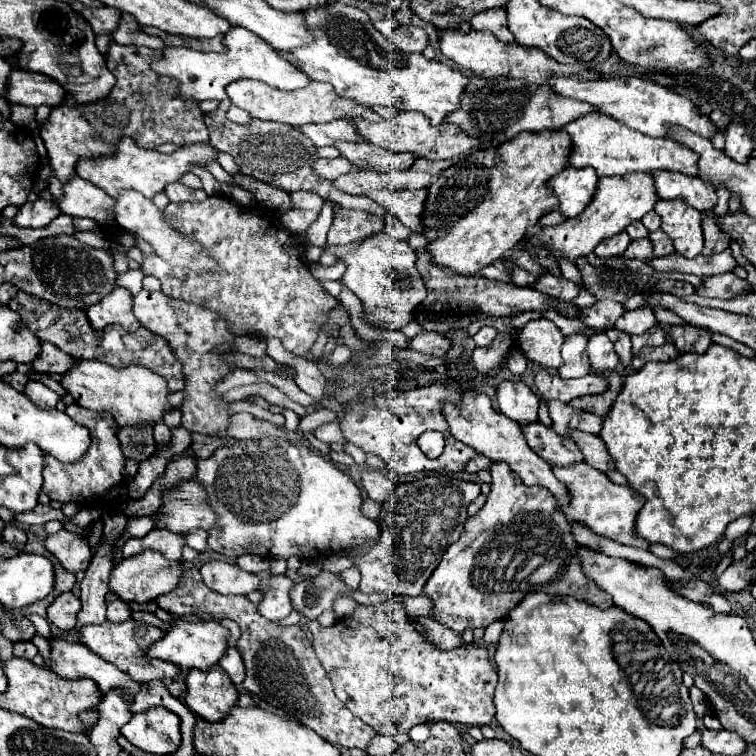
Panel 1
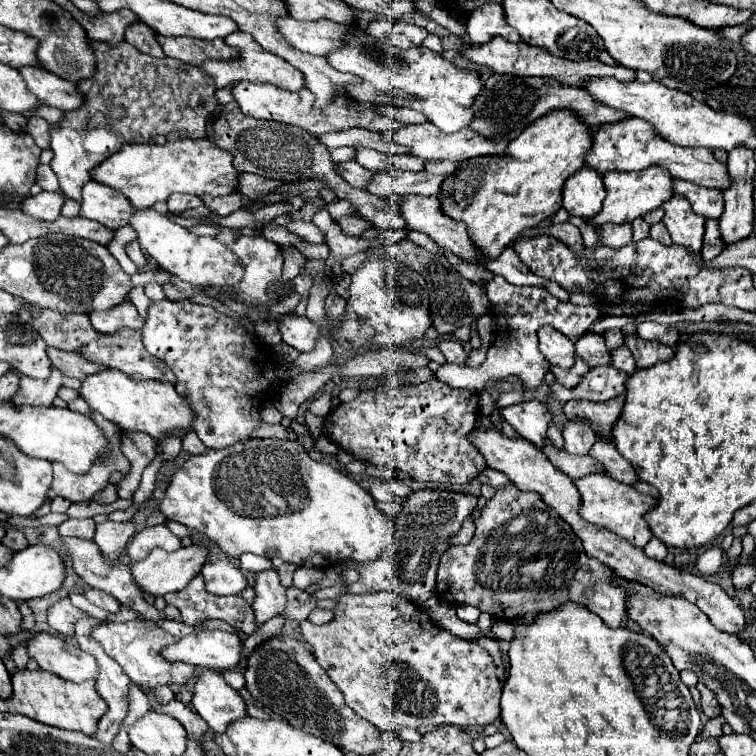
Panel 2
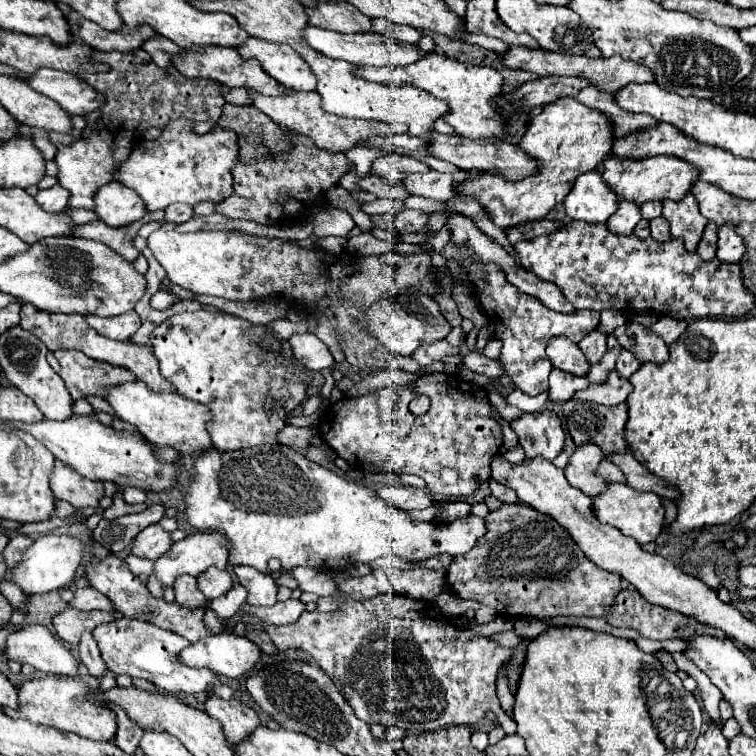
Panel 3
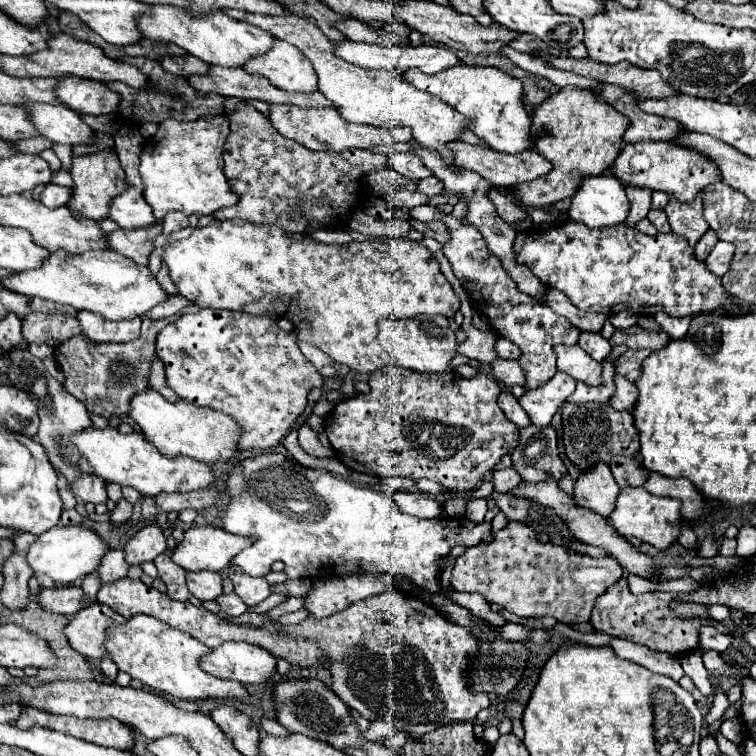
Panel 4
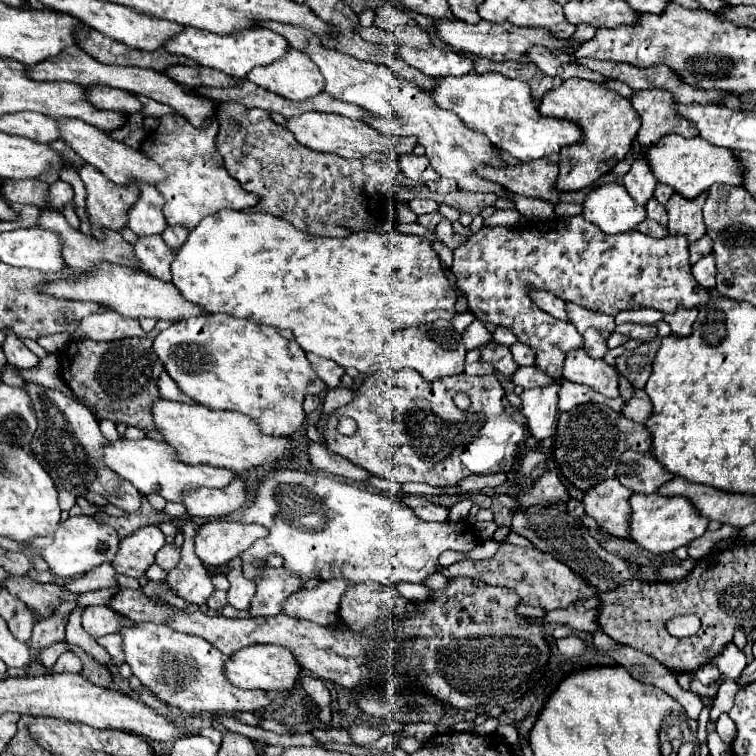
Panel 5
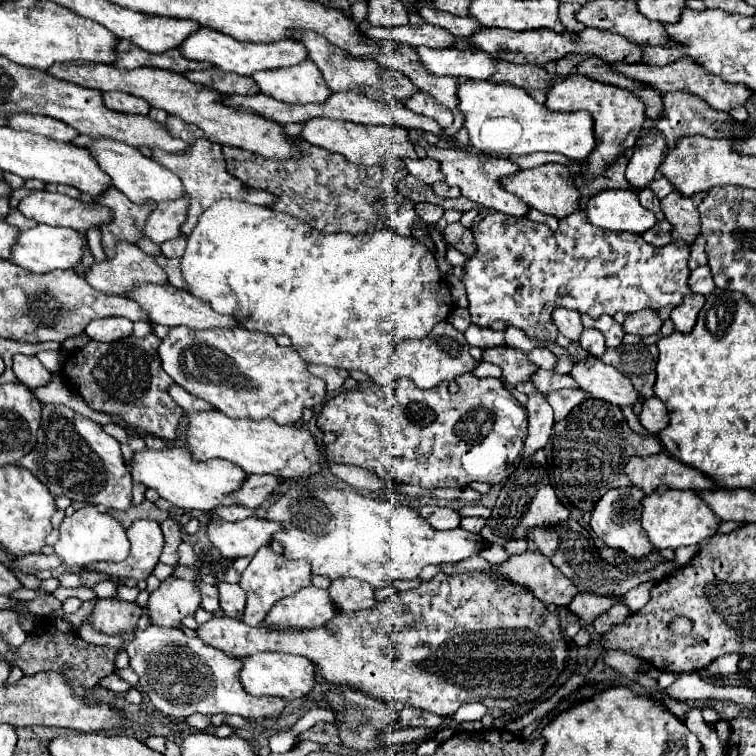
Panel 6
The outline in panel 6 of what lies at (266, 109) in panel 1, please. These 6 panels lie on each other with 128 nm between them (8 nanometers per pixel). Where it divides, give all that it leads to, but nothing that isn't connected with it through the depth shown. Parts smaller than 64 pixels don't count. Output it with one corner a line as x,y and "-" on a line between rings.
312,118
302,124
302,138
314,146
326,148
328,152
342,154
348,162
354,162
360,166
380,164
392,156
398,156
398,158
416,156
414,144
408,140
408,130
400,126
364,126
364,124
354,124
346,120
334,120
334,118

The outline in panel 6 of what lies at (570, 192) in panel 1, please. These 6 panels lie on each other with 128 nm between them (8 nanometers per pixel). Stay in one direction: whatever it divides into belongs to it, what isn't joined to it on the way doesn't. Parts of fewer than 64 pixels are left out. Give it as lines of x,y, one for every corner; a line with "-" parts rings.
602,190
588,200
588,220
602,230
642,234
656,224
656,216
648,212
632,190

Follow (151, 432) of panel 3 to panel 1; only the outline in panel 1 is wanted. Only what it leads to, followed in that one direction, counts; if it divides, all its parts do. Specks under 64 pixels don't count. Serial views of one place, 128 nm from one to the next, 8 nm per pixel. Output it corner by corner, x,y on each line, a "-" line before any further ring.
76,360
76,364
62,374
60,384
68,394
72,394
76,404
88,410
110,412
118,422
118,426
140,424
140,422
154,424
154,422
160,422
166,412
174,410
168,404
170,390
164,384
164,378
144,366
128,366
128,368
116,370
114,366
108,366
98,360

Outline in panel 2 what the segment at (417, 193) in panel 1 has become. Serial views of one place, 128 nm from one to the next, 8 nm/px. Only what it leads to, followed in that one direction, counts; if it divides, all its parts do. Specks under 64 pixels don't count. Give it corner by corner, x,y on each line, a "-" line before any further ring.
400,196
398,210
410,230
428,234
438,246
470,264
476,262
476,248
472,248
464,224
448,220
440,212
436,196

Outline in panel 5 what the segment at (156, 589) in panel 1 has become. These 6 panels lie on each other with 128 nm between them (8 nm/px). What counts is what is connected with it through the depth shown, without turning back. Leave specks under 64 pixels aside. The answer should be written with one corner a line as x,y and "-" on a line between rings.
214,520
196,528
196,556
208,568
226,566
232,558
236,558
240,552
264,536
268,536
264,526

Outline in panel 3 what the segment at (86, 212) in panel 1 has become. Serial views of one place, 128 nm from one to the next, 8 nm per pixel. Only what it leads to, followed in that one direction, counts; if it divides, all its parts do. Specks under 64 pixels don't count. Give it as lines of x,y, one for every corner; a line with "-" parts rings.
110,182
110,184
104,184
102,188
96,190
94,212
108,226
128,226
128,224
140,220
146,214
146,208
144,208
144,202
140,200
140,196
136,196
136,192
132,192
130,188
124,188
120,182

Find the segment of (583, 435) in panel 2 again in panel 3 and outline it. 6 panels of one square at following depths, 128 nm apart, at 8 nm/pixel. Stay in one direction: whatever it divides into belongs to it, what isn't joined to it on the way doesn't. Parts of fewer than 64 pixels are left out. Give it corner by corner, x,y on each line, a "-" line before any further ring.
586,442
582,446
578,446
566,466
566,478
572,486
580,488
584,494
588,496
596,496
604,490
604,480
598,478
594,472
600,464
600,460
604,458
602,450
594,444
594,442

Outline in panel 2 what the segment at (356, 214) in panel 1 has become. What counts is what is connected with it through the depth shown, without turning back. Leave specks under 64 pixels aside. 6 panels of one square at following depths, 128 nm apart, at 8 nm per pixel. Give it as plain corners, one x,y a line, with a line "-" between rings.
354,214
354,216
344,216
344,218
340,218
340,220
338,220
338,226
340,226
340,230
342,230
344,234
348,234
348,236
362,236
362,232
374,228
368,220
364,220
364,218
356,216
356,214

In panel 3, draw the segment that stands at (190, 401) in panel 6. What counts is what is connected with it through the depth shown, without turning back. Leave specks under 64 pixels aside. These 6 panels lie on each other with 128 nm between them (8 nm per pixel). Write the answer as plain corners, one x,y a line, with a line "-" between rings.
24,304
22,312
20,312
20,326
30,330
34,336
38,336
52,352
54,350
82,350
86,356
100,360
100,362
108,362
112,366
120,366
130,370
138,380
142,380
150,390
154,392
174,392
174,386
160,374
160,368
156,364
156,358
152,356
152,348
150,346
142,346
142,344
134,344
130,340
110,340
104,336
98,336
88,324
86,320
80,320
80,314
48,314
42,310
36,310
32,304

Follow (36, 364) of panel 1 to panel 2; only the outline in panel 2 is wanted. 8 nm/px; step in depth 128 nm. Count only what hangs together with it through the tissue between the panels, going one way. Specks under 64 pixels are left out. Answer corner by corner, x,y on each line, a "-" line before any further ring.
46,348
46,352
48,352
48,358
54,368
58,368
62,374
78,378
78,380
88,376
88,372
96,372
96,370
104,368
102,364
96,366
94,362
88,362
84,356
80,356
76,352
64,352
64,350
56,350
56,348

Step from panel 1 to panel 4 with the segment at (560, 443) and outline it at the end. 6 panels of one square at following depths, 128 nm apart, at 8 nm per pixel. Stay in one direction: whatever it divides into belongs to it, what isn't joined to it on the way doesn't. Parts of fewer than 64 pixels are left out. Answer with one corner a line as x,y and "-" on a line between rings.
614,456
610,470
612,470
612,476
620,488
644,484
644,472
640,472
640,458

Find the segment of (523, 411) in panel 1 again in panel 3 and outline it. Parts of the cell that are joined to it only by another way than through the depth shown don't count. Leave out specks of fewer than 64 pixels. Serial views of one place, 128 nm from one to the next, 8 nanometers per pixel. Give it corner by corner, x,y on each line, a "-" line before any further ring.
550,410
522,414
512,420
510,426
518,434
518,442
528,458
542,456
546,460
554,460
564,446
562,422

